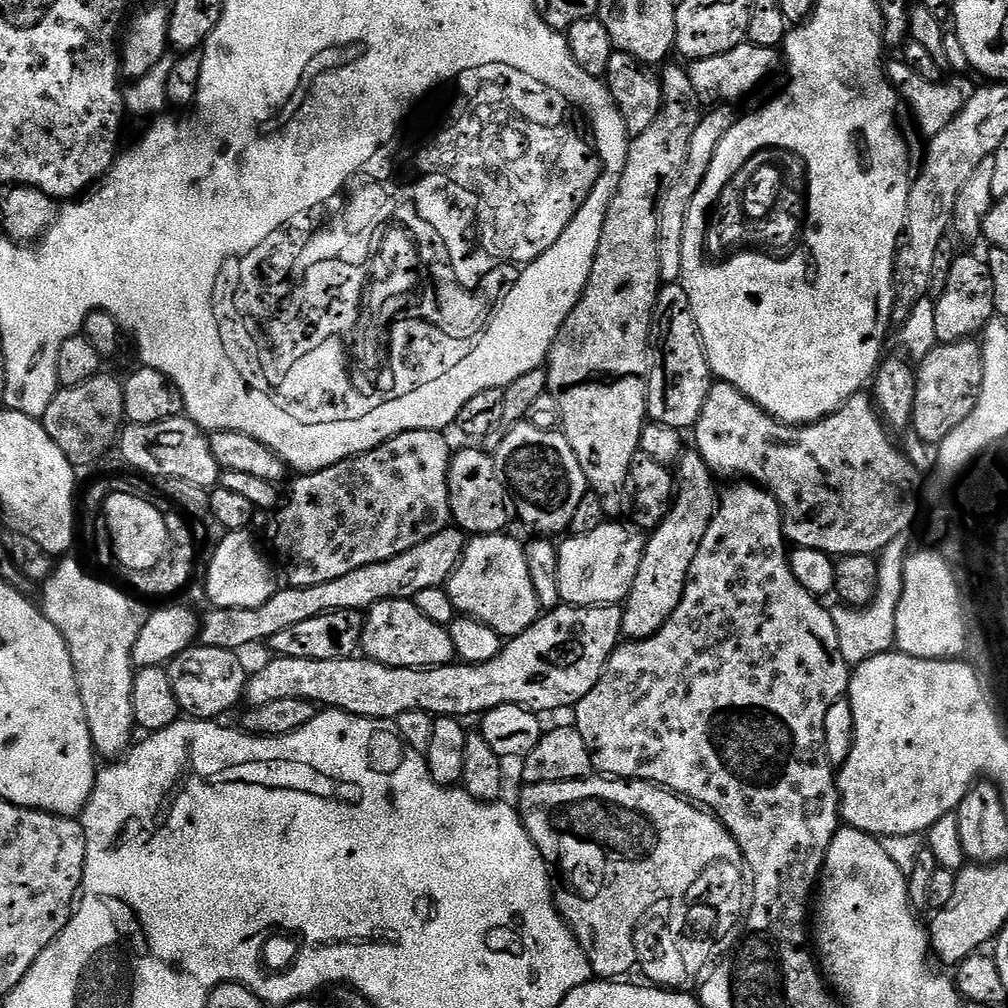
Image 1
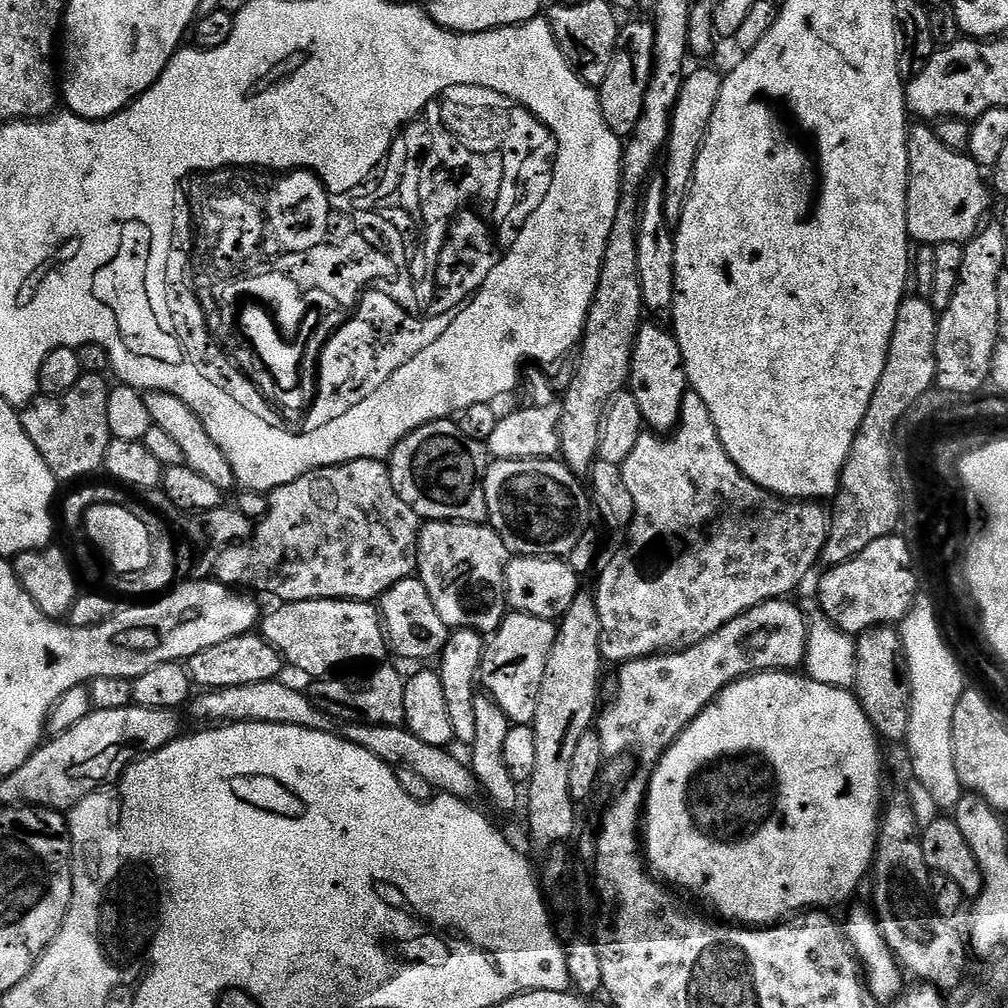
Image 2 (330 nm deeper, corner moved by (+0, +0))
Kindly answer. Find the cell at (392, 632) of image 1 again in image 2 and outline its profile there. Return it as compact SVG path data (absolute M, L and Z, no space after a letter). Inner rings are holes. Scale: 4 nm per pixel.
M307 600L281 603L259 621L258 632L280 651L285 661L311 678L324 678L331 668L351 660L380 660L389 655L390 641L375 603L362 600Z

